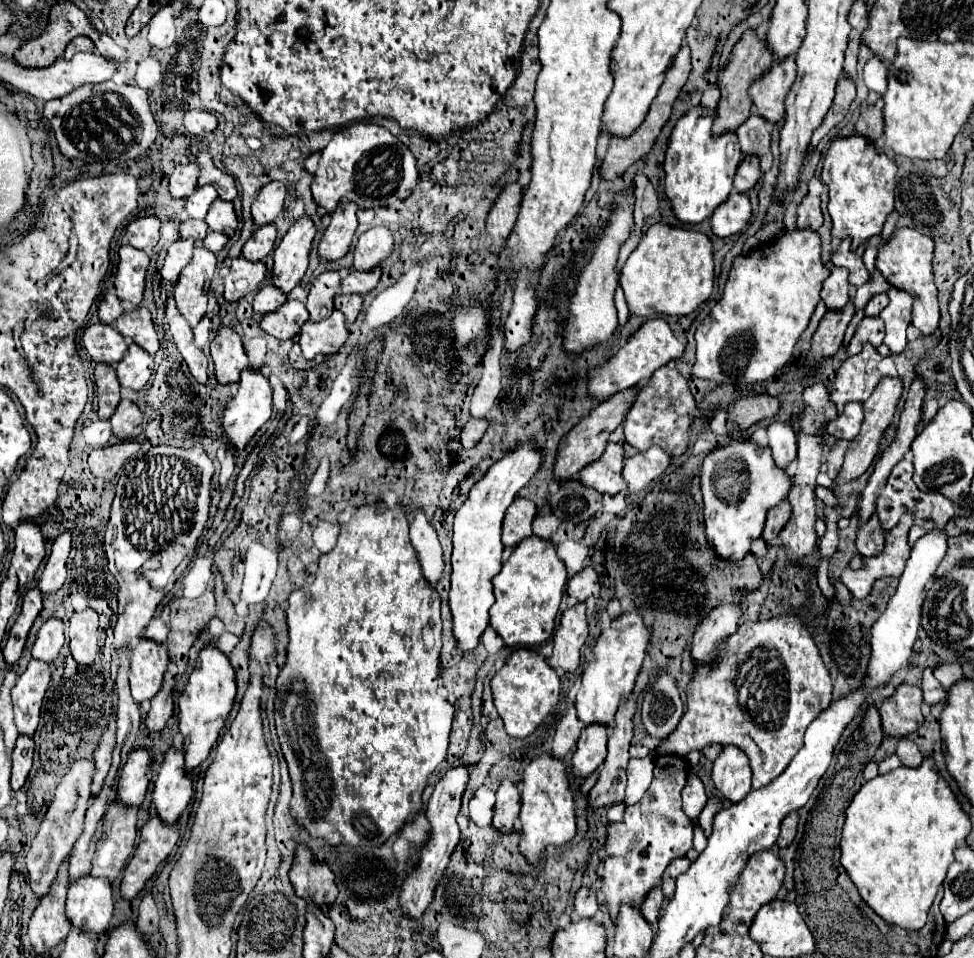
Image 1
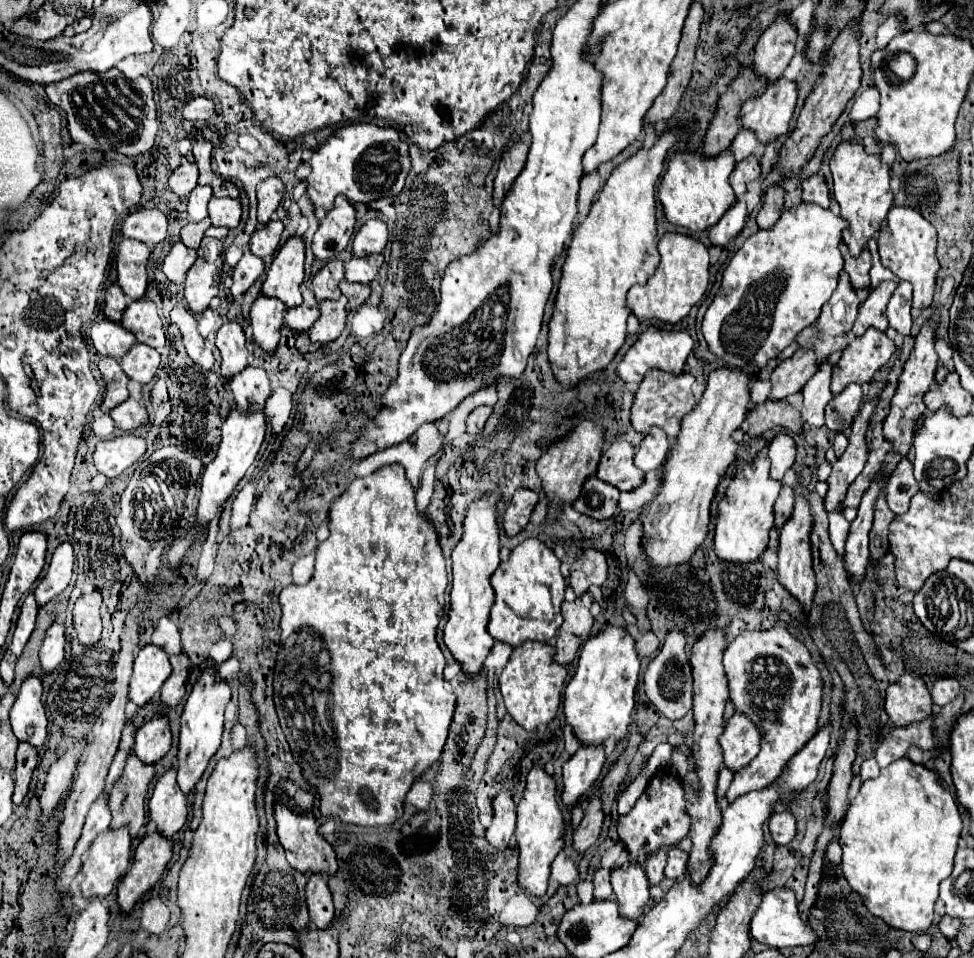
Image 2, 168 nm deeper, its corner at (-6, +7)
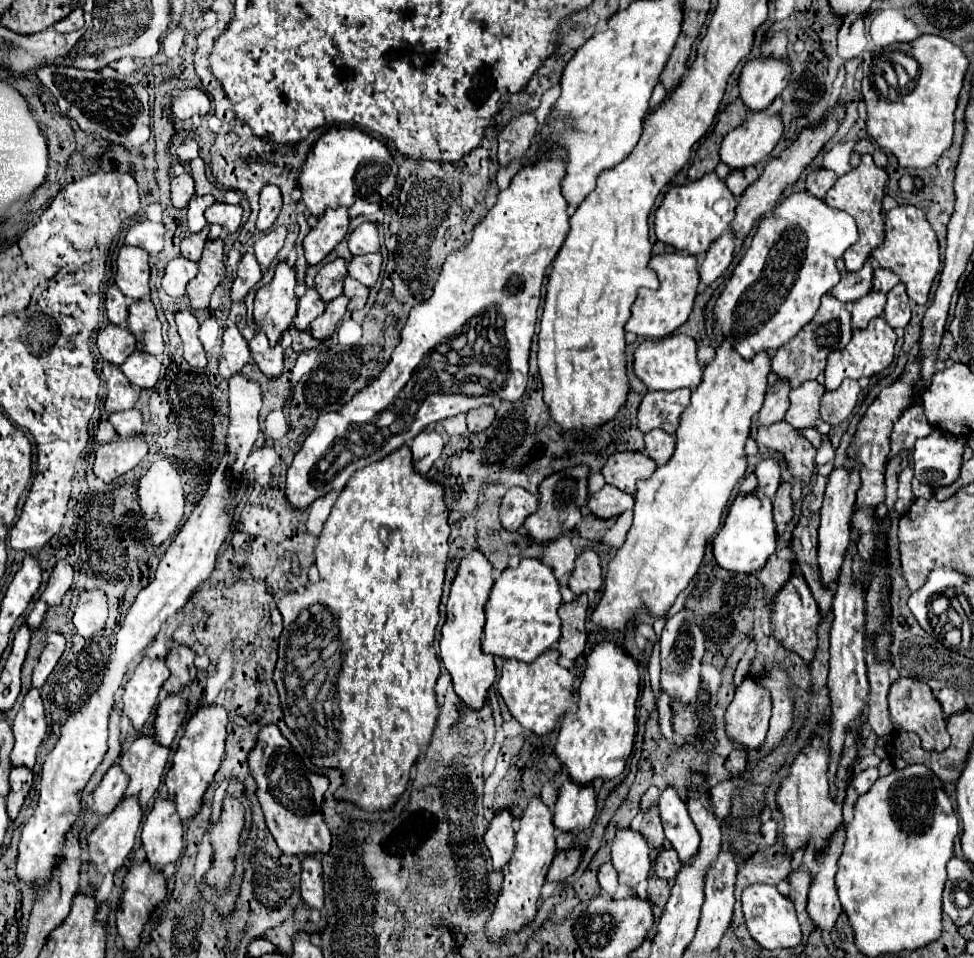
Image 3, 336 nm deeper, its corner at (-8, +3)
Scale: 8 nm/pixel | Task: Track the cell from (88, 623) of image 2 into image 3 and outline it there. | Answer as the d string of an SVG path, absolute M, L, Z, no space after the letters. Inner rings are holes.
M98 590L82 592L76 602L74 616L72 616L76 632L80 636L92 638L98 634L96 630L102 630L102 620L106 618L108 618L106 594L98 594Z

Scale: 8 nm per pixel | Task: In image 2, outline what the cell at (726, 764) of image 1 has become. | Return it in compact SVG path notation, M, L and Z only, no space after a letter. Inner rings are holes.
M734 712L732 718L726 722L726 730L720 736L720 746L724 752L724 764L732 770L738 772L744 768L760 750L760 732L746 718L746 714Z

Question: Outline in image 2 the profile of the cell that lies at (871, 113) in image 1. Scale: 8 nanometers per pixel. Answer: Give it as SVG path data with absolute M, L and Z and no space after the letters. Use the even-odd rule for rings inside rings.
M874 118L854 124L856 140L864 146L864 150L880 150L880 144L876 144L876 140L874 140L874 132L872 132L874 126L876 126L876 120Z

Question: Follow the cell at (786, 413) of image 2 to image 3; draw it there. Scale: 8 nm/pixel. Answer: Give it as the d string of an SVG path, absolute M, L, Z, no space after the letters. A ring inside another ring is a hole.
M786 420L776 422L774 426L760 426L756 432L756 444L762 454L780 452L788 462L788 470L800 484L808 484L810 474L814 470L816 450L810 440L790 426Z

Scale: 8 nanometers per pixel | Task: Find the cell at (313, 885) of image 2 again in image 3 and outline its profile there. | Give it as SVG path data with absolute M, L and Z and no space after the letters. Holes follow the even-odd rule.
M318 856L302 860L302 900L310 908L324 910L324 882Z

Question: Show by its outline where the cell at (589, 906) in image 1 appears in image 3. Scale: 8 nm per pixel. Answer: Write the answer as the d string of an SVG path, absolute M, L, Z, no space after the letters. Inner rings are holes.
M606 862L606 864L600 866L600 870L598 870L598 882L600 882L600 888L604 892L608 892L610 896L616 892L618 880L616 880L616 870L614 870L612 862Z

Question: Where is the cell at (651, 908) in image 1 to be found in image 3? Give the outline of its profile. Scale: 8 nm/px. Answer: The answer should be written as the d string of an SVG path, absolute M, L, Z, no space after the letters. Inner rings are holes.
M656 806L644 814L640 834L648 840L648 846L652 850L656 850L658 854L664 850L664 846L662 846L664 844L664 832L662 832L662 822L660 822L660 814L658 814Z

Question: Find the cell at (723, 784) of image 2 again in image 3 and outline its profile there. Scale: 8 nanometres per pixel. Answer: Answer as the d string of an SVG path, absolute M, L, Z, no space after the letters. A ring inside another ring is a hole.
M732 750L732 752L728 754L726 762L724 762L724 768L726 768L732 776L736 776L736 774L740 774L740 772L744 770L746 762L748 762L748 756L746 756L746 754L740 754L740 750Z

